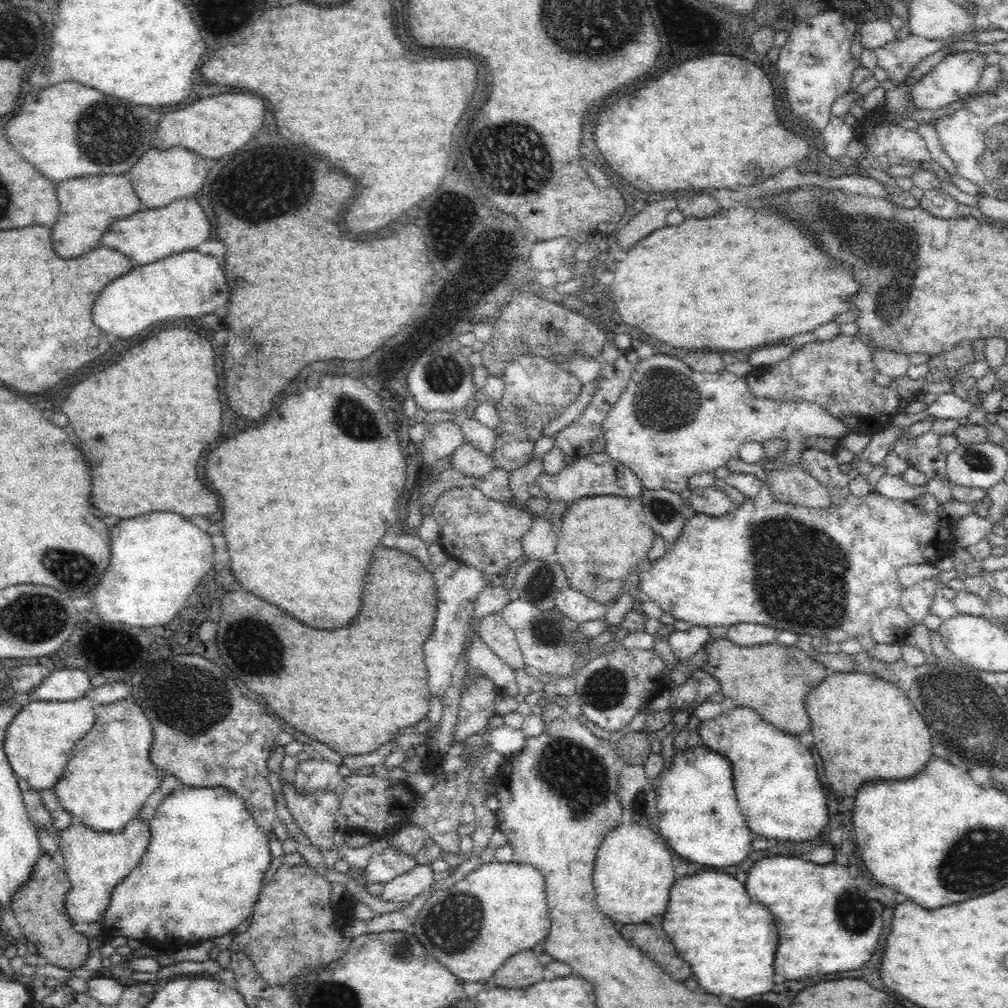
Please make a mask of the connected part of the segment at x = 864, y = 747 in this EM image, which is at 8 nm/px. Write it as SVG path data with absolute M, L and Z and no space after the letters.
M836 672L810 689L804 706L812 724L814 744L824 760L830 786L844 796L856 796L856 790L870 780L905 780L926 766L932 756L930 734L923 716L901 690L891 682L864 672Z

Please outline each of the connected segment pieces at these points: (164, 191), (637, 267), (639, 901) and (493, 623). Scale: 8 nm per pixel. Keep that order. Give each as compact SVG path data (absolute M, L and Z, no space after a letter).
M151 146L128 172L128 176L136 196L140 198L140 203L144 204L143 208L157 209L198 192L204 184L204 178L208 176L208 166L199 154L186 148L158 150L158 147Z
M738 206L738 208L723 209L714 216L708 218L688 218L686 217L678 226L667 226L655 229L648 236L640 238L632 248L627 250L628 256L624 261L616 262L614 270L612 270L613 278L610 286L608 286L607 297L613 304L614 310L622 322L632 328L638 328L641 336L652 336L658 342L670 344L674 348L712 348L719 352L737 352L751 351L757 348L763 348L774 344L776 341L785 341L796 334L802 332L813 332L818 326L829 323L834 320L834 316L846 312L850 305L846 298L853 296L858 290L858 283L852 278L850 268L836 264L834 260L830 260L826 254L822 254L822 250L818 248L816 240L812 236L808 236L808 232L804 232L804 228L798 228L792 220L784 218L782 214L774 212L774 208L746 208L746 206Z
M625 819L608 832L602 846L598 848L594 860L594 892L598 902L596 909L610 916L613 922L616 920L617 926L648 923L656 928L661 927L676 874L672 870L674 866L670 850L656 832L651 823L632 824Z
M496 611L484 616L474 626L479 637L499 656L510 668L515 671L522 669L524 657L518 647L514 631L506 624L501 611Z

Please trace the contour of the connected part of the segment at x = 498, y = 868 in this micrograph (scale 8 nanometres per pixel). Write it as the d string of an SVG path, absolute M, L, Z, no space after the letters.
M488 862L444 889L433 891L414 922L414 934L459 980L486 983L515 953L530 949L551 928L542 874L530 864Z

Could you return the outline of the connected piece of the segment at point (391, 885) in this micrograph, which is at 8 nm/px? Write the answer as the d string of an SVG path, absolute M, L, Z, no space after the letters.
M429 864L416 865L408 872L396 876L384 884L384 891L378 895L382 901L404 903L432 887L432 880L437 876Z

